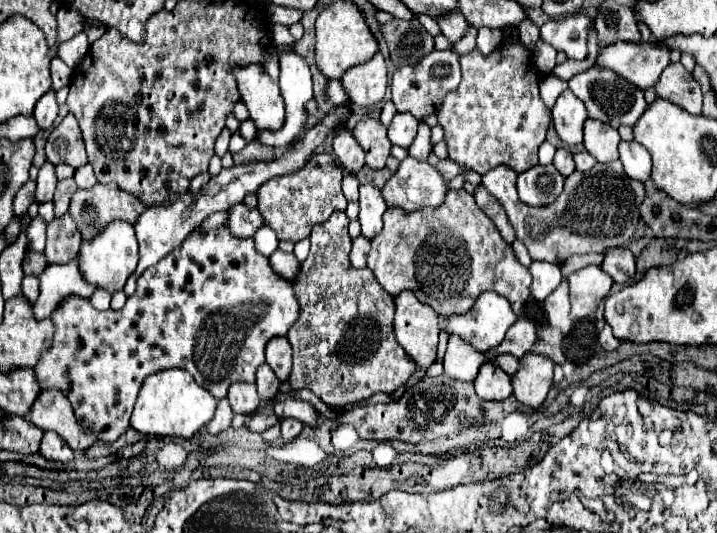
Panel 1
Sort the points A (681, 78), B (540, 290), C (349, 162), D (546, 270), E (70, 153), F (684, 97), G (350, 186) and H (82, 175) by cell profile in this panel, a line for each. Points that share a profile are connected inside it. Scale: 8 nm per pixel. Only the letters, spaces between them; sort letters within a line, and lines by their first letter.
A F
B D
C
E
G
H

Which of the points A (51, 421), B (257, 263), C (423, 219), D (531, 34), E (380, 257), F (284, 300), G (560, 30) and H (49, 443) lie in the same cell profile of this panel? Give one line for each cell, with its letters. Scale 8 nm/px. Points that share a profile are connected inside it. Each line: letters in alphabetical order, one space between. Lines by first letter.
A
B F
C E
D
G
H

